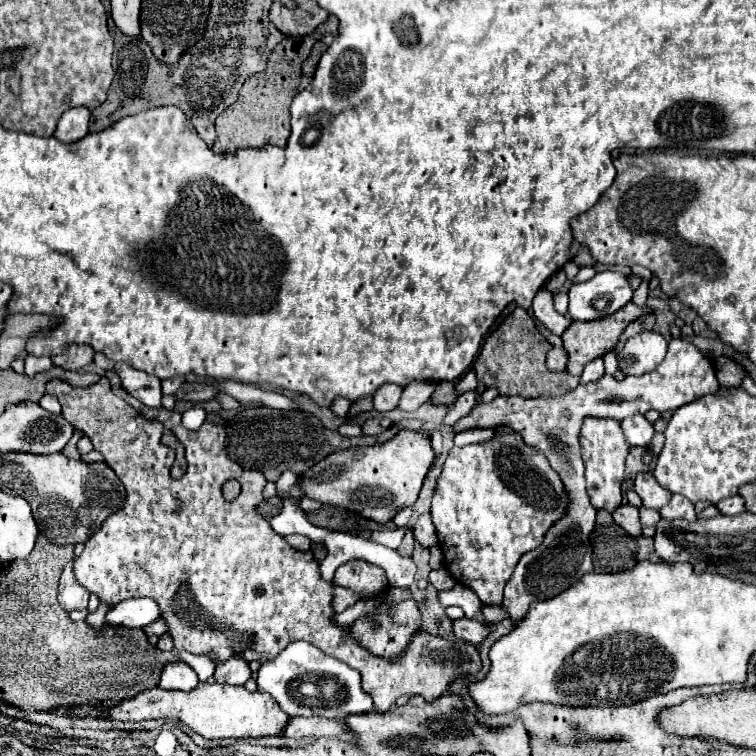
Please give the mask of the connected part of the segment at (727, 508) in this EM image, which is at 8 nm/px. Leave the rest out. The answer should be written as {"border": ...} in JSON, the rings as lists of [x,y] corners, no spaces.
{"border":[[[730,496],[730,500],[722,500],[716,508],[726,516],[740,516],[746,512],[742,496]]]}

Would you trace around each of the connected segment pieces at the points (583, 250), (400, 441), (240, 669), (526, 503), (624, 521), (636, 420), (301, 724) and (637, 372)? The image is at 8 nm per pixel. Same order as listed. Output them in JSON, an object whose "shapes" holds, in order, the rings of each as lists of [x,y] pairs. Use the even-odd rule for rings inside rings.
{"shapes":[[[[581,246],[572,259],[579,266],[594,266],[594,258],[590,255],[588,248]]],[[[400,432],[384,444],[338,450],[300,476],[300,498],[308,496],[324,506],[342,508],[366,520],[386,524],[400,508],[416,502],[432,458],[430,438],[422,432]]],[[[234,656],[232,660],[216,666],[214,672],[216,684],[230,684],[230,686],[242,686],[250,678],[250,668],[240,660],[240,656]]],[[[516,432],[506,436],[496,436],[490,442],[468,444],[462,448],[452,448],[442,474],[438,478],[438,486],[432,496],[432,520],[438,532],[440,548],[444,552],[444,568],[464,586],[470,586],[482,604],[500,604],[502,590],[508,578],[512,576],[514,564],[520,560],[524,552],[540,544],[544,532],[566,512],[568,498],[564,496],[564,488],[556,472],[552,472],[548,460],[540,456],[540,452],[528,448]]],[[[622,504],[616,508],[616,512],[612,514],[614,522],[618,526],[622,526],[630,536],[640,536],[642,534],[642,526],[640,526],[640,518],[638,518],[638,508],[630,506],[630,504]]],[[[642,414],[624,418],[620,424],[624,428],[624,434],[626,434],[630,446],[648,446],[650,444],[650,440],[654,436],[654,428]]],[[[292,718],[280,732],[284,738],[320,738],[320,736],[342,736],[346,728],[338,720],[328,718]]],[[[640,332],[624,344],[618,352],[618,368],[626,376],[642,376],[664,360],[666,356],[666,340],[656,332]]]]}

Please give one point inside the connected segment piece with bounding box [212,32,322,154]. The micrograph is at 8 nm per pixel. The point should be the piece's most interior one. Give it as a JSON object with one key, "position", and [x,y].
{"position":[261,115]}

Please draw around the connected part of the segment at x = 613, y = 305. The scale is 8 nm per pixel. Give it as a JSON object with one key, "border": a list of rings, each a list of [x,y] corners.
{"border":[[[606,270],[582,284],[572,284],[568,298],[568,316],[588,322],[610,316],[628,304],[632,300],[632,288],[626,276]]]}

